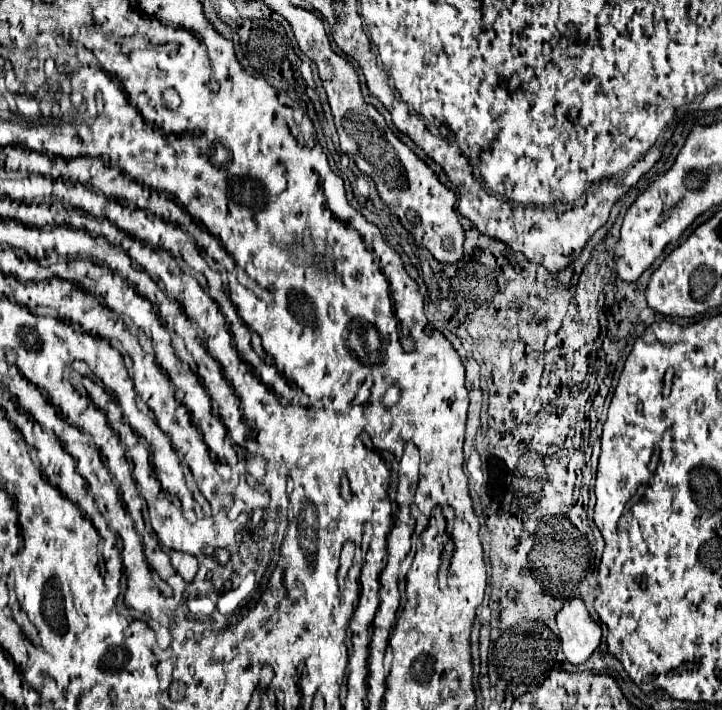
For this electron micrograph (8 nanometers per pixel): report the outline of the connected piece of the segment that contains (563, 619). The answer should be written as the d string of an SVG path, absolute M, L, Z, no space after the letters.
M575 597L557 613L559 641L569 663L581 665L601 643L601 627L589 615L585 601Z

